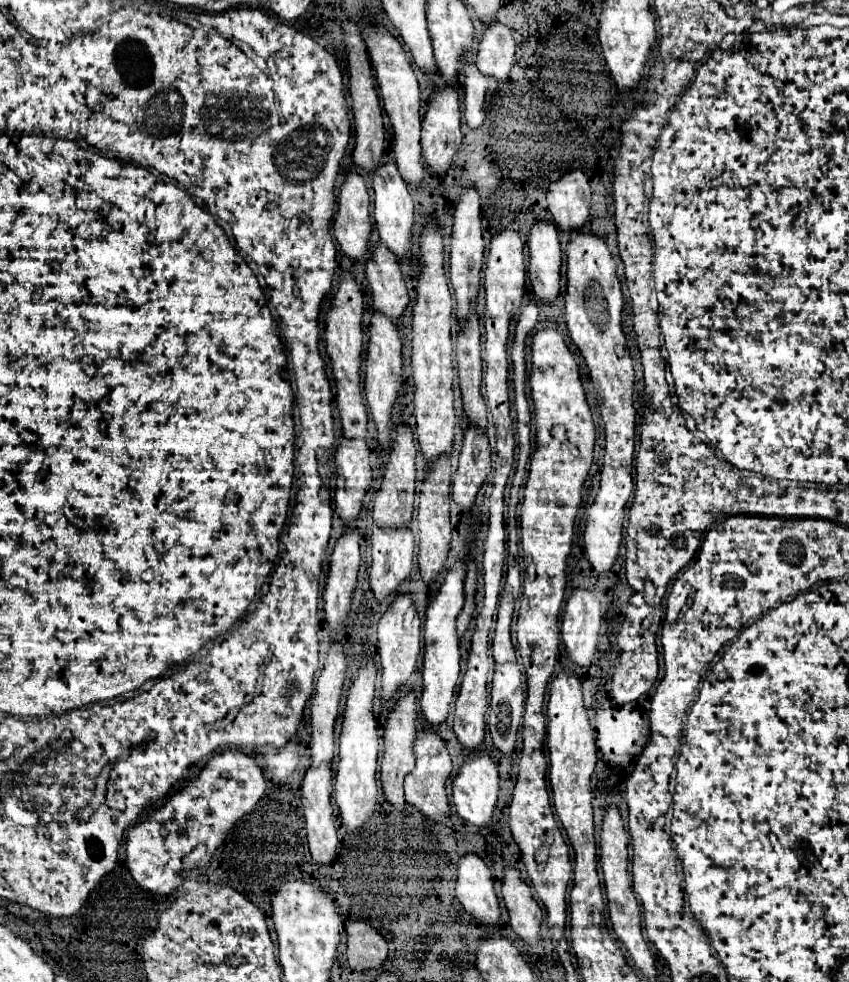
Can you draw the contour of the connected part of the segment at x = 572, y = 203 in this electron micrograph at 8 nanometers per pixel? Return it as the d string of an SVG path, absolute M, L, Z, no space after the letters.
M574 167L548 187L548 211L562 231L576 231L586 225L590 215L588 177L584 167Z

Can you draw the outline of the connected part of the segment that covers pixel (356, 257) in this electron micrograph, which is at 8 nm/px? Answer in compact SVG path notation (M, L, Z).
M358 171L346 175L340 187L338 211L334 213L334 235L344 255L358 263L368 253L368 237L372 233L370 223L370 197L364 177Z

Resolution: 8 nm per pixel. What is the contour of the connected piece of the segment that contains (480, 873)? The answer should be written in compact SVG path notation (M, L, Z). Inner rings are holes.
M468 853L458 861L456 897L484 927L496 927L500 905L494 889L494 875L474 853Z

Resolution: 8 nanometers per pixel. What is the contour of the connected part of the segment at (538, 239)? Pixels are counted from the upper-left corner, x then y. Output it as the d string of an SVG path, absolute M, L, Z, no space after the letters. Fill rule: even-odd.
M544 219L534 221L528 235L528 251L528 277L532 283L534 297L538 301L552 303L558 297L562 265L562 251L556 225Z

